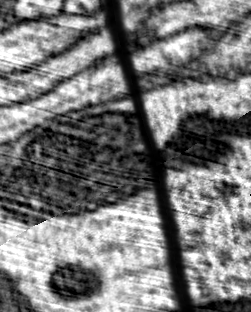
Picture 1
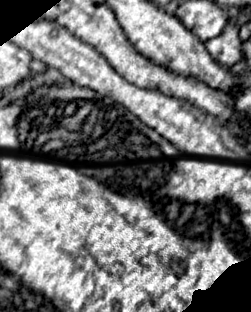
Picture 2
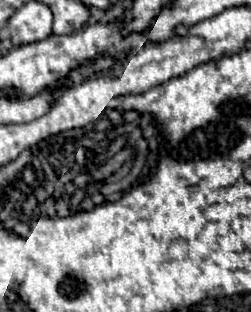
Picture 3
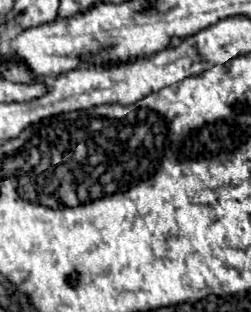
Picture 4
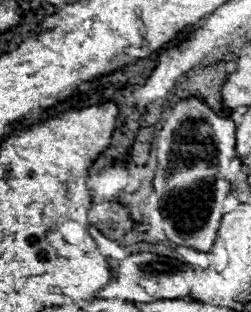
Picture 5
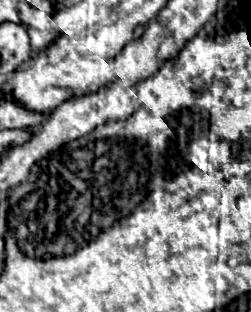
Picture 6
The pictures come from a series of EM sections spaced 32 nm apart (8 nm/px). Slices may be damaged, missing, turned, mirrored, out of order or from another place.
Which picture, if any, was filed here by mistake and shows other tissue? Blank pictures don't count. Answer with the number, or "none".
5

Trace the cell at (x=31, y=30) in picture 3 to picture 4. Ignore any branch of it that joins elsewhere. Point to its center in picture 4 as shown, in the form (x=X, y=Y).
(x=37, y=5)

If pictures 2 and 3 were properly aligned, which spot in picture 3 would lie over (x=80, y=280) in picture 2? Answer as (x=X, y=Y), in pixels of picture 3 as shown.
(x=211, y=264)

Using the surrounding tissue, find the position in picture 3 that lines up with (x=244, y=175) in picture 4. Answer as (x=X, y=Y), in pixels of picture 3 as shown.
(x=233, y=176)

